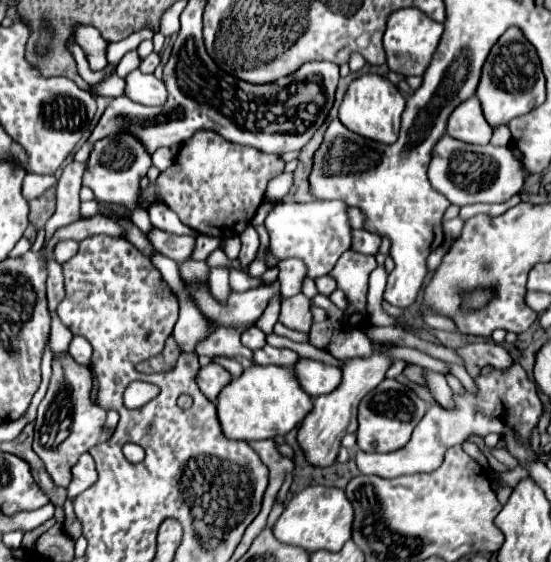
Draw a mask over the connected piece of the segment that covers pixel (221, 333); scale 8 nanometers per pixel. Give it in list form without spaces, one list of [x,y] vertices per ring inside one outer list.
[[[182,281],[182,283],[186,285],[186,291],[190,293],[190,297],[194,297],[194,303],[198,305],[198,309],[202,309],[202,313],[206,313],[206,317],[210,317],[210,321],[214,321],[214,325],[218,325],[218,329],[214,329],[214,333],[210,333],[210,337],[206,337],[206,341],[200,341],[196,345],[194,353],[198,353],[198,357],[200,355],[208,355],[208,357],[216,357],[216,355],[236,357],[236,355],[242,355],[253,363],[253,351],[242,345],[240,337],[248,327],[254,327],[254,323],[260,319],[260,315],[264,313],[270,297],[278,293],[280,283],[276,281],[274,285],[262,285],[258,289],[250,289],[250,291],[242,291],[242,293],[230,291],[230,295],[224,303],[214,299],[214,295],[210,293],[210,287],[202,281],[198,281],[196,285],[190,285],[188,281]]]

